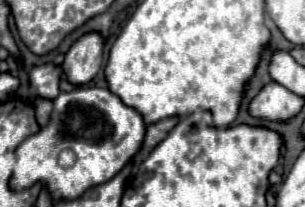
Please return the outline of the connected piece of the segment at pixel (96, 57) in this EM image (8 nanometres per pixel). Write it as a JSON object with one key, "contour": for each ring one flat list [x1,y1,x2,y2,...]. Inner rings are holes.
{"contour":[[84,34,64,56,62,70,72,86,82,86,94,80,102,64,102,38]]}

